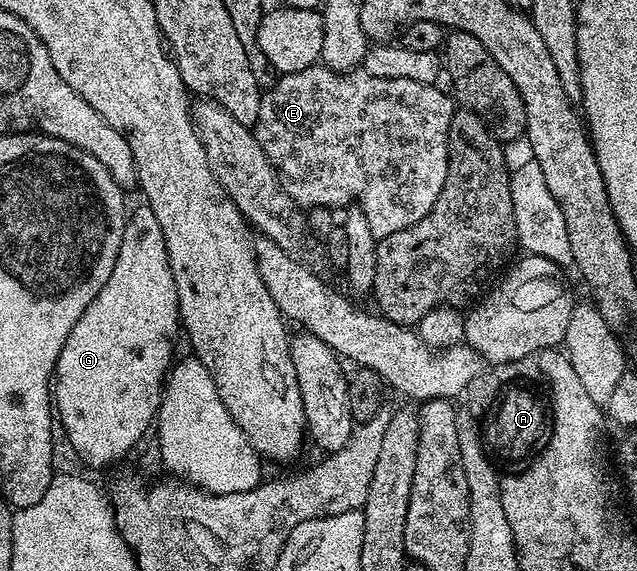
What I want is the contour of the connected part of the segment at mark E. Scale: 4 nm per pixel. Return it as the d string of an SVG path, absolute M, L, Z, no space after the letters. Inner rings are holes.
M317 63L306 67L304 71L294 71L277 76L276 80L261 92L254 134L262 151L265 152L266 159L272 165L281 188L296 206L303 207L305 210L336 211L339 210L339 205L348 207L353 203L359 203L366 215L366 223L370 223L370 231L379 239L386 235L394 235L394 231L402 231L418 223L418 219L422 219L430 211L430 207L434 207L438 199L438 191L442 191L442 183L446 183L448 132L450 131L450 119L454 119L457 108L457 102L449 94L438 91L438 87L433 85L414 83L414 79L378 79L363 71L335 73L333 69Z

